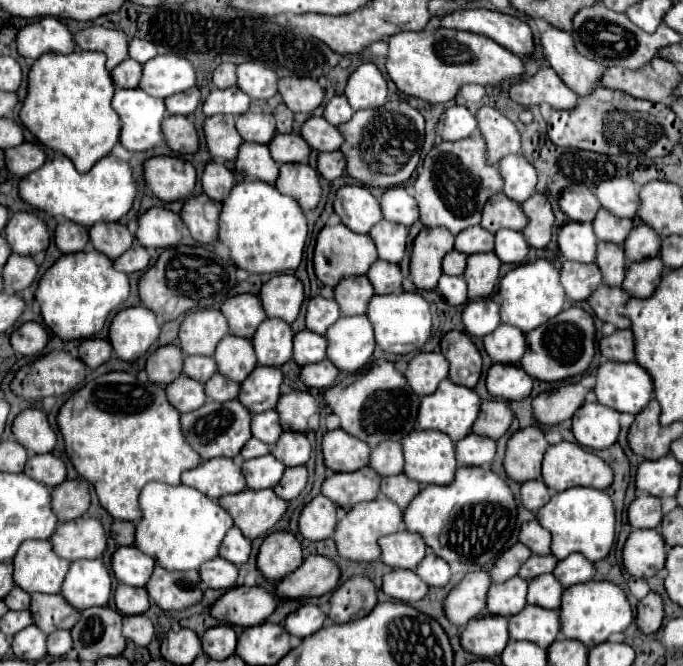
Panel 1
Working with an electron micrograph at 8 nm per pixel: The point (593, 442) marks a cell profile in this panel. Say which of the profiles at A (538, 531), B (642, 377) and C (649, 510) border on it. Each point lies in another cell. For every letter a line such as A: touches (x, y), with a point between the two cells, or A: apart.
A: apart
B: touches (608, 406)
C: apart

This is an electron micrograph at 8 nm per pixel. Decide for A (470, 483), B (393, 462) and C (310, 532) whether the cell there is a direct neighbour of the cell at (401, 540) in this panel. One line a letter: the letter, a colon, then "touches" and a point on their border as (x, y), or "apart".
A: touches (420, 535)
B: apart
C: apart

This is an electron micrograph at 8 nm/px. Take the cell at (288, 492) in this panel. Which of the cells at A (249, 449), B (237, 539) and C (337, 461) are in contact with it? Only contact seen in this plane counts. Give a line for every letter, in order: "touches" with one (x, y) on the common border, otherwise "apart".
A: apart
B: apart
C: apart

